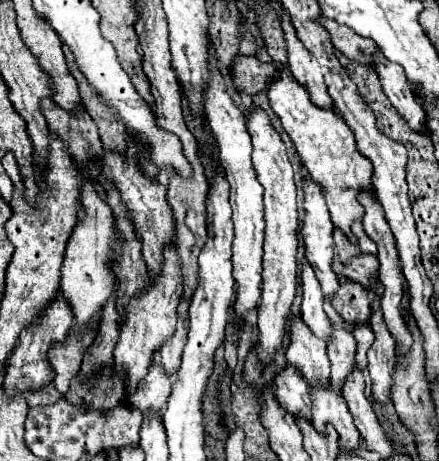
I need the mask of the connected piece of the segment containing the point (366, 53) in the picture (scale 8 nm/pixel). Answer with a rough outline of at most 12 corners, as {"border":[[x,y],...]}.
{"border":[[321,16],[331,42],[359,64],[373,66],[375,42]]}

